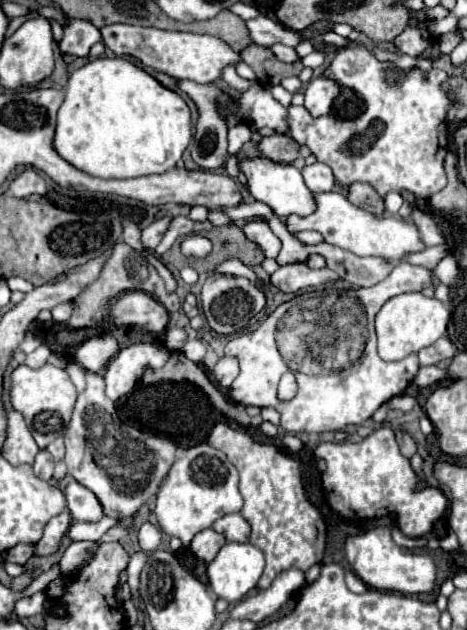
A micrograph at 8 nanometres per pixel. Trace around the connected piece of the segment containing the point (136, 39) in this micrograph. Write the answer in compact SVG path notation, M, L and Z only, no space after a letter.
M130 24L104 26L100 32L104 38L104 44L116 56L124 56L124 54L134 56L144 66L166 72L178 80L192 80L198 84L212 84L220 80L222 70L226 66L236 66L242 60L238 52L234 52L224 40L216 36L202 36L202 34L190 34L190 32L168 32L168 30L130 26Z

